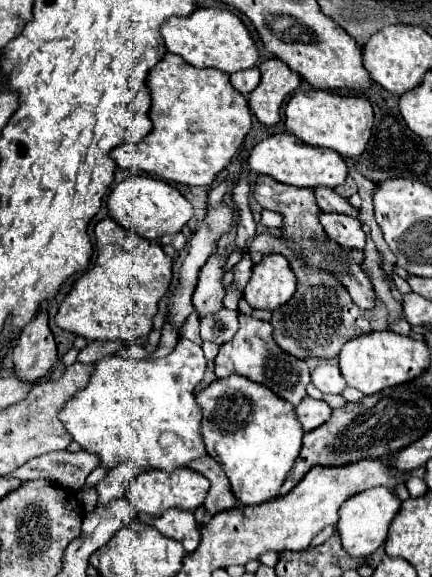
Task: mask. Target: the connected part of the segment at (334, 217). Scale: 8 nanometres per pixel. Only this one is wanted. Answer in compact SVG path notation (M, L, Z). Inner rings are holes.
M320 213L320 225L324 227L326 235L340 247L364 251L366 235L362 231L362 223L356 217L340 213Z

